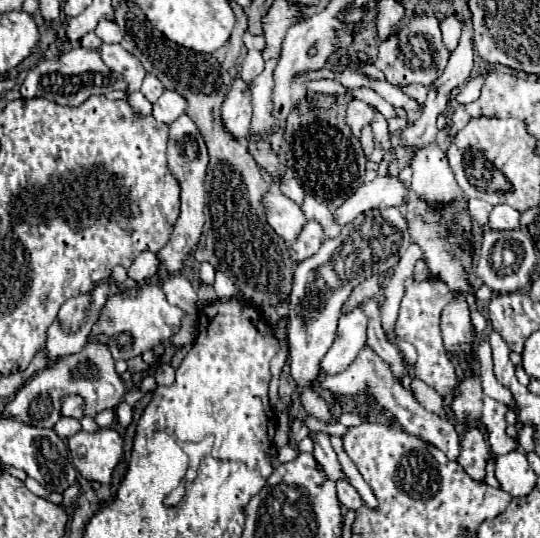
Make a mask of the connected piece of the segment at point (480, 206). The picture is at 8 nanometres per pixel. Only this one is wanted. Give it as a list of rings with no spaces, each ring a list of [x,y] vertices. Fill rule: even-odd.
[[[472,198],[472,200],[468,200],[468,208],[470,208],[472,218],[474,218],[480,226],[486,228],[486,222],[488,222],[490,210],[492,210],[494,206],[488,204],[488,202],[484,202],[484,200],[476,200],[476,198]]]

